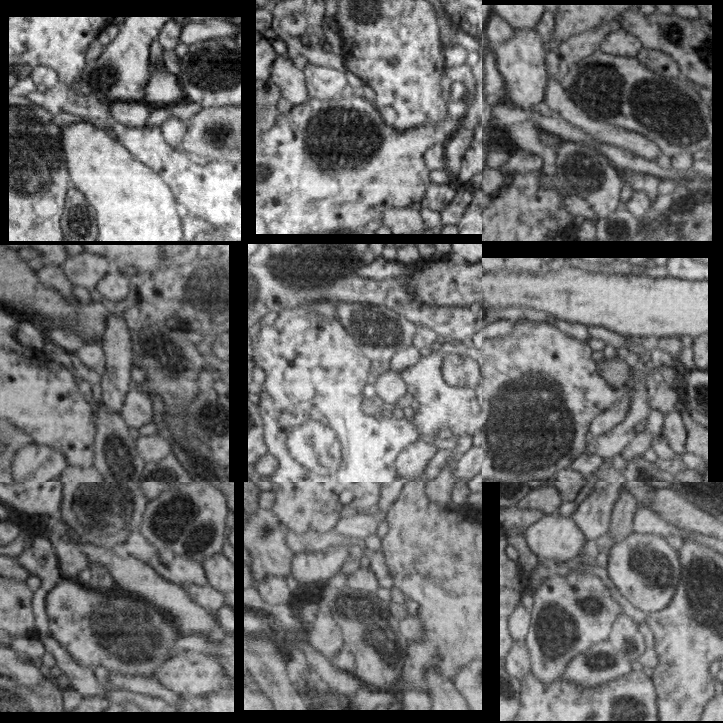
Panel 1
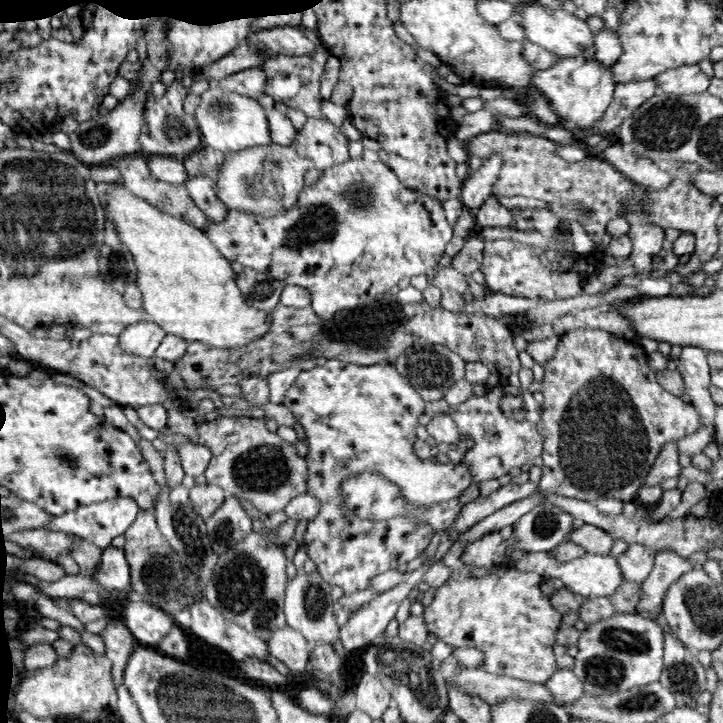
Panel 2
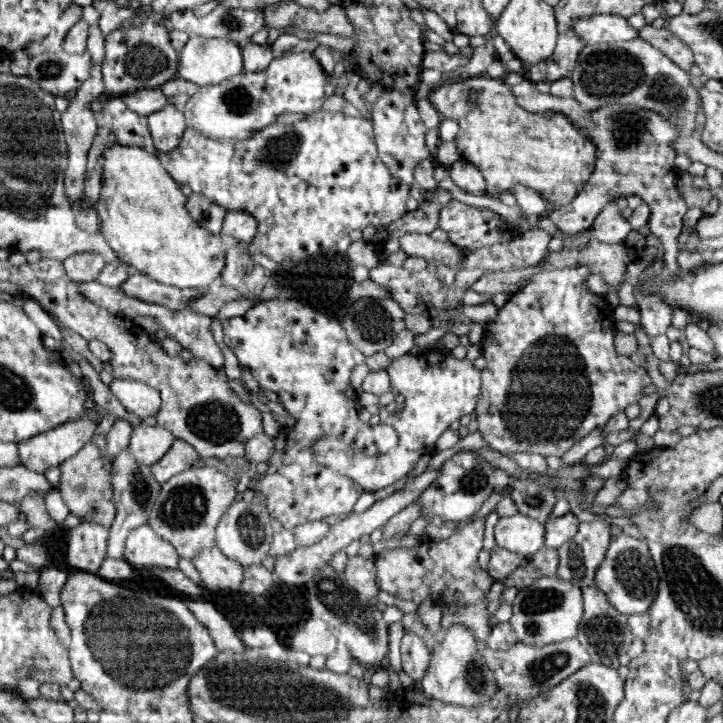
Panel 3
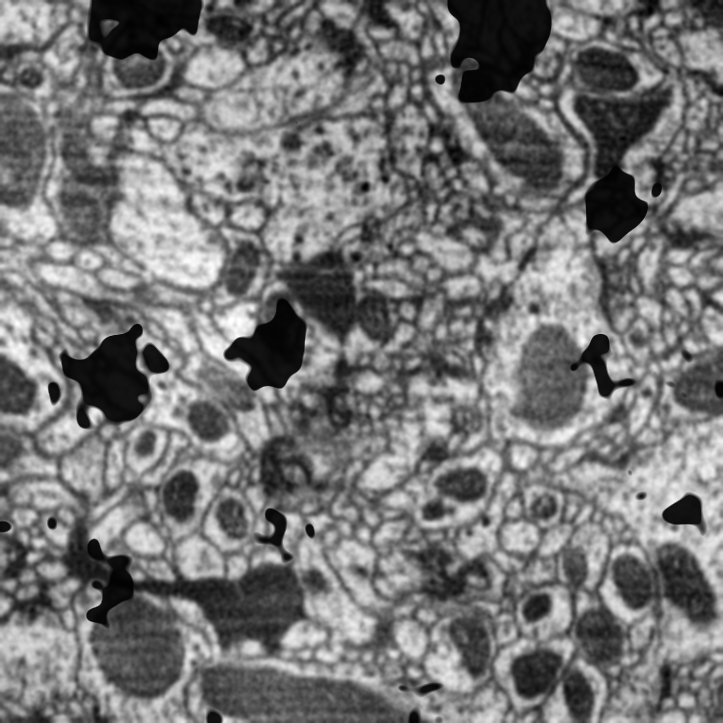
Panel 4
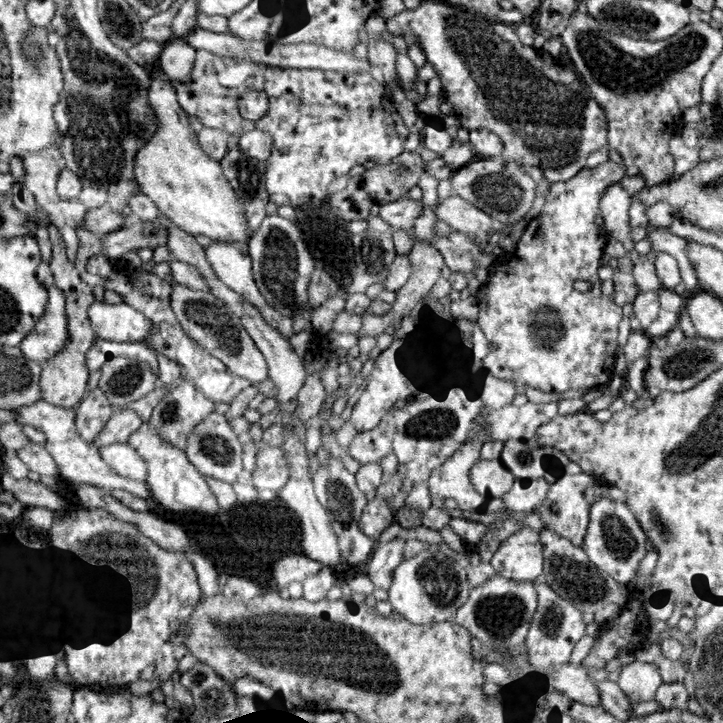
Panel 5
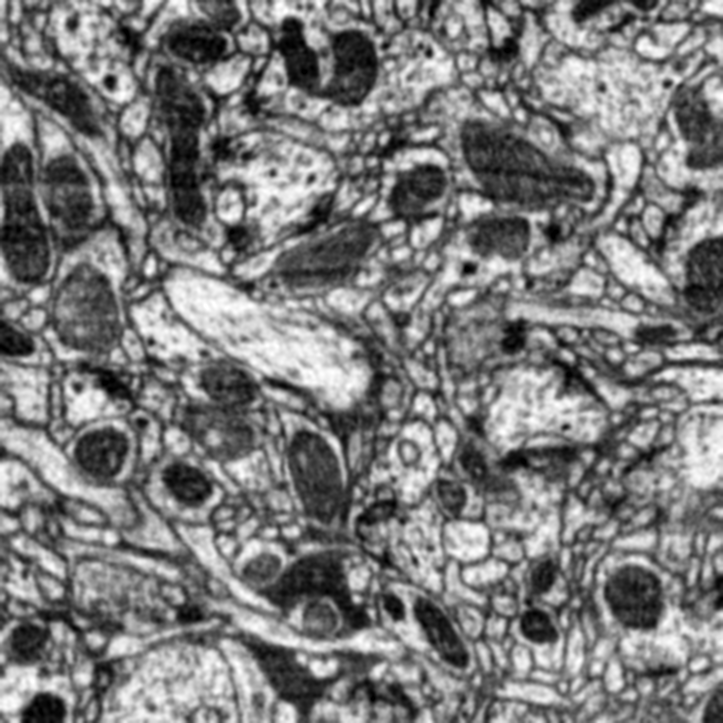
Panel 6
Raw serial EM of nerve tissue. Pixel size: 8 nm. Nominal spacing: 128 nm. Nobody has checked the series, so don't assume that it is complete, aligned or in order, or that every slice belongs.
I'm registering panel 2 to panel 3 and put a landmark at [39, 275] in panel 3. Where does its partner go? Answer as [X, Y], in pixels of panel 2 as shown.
[87, 349]

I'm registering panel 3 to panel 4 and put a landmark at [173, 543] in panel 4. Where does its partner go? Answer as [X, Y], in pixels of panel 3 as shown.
[176, 542]

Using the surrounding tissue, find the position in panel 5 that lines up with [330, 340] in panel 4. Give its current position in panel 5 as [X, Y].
[328, 283]

